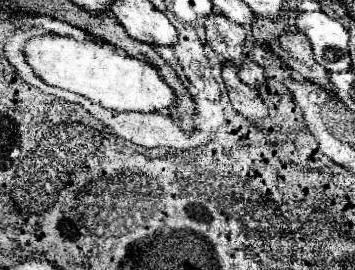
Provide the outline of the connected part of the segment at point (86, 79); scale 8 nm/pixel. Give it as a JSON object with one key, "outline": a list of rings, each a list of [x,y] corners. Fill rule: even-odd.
{"outline":[[[39,35],[39,37],[31,37],[25,45],[23,45],[23,53],[27,59],[27,65],[33,69],[33,73],[47,85],[59,87],[59,89],[67,89],[73,93],[79,93],[91,101],[97,101],[99,105],[107,107],[107,109],[115,109],[115,111],[159,111],[159,113],[167,113],[169,105],[175,105],[175,95],[173,89],[167,87],[167,83],[157,75],[157,69],[151,67],[145,61],[133,59],[129,55],[125,55],[123,51],[105,45],[105,43],[83,43],[77,41],[73,37],[67,35]]]}

